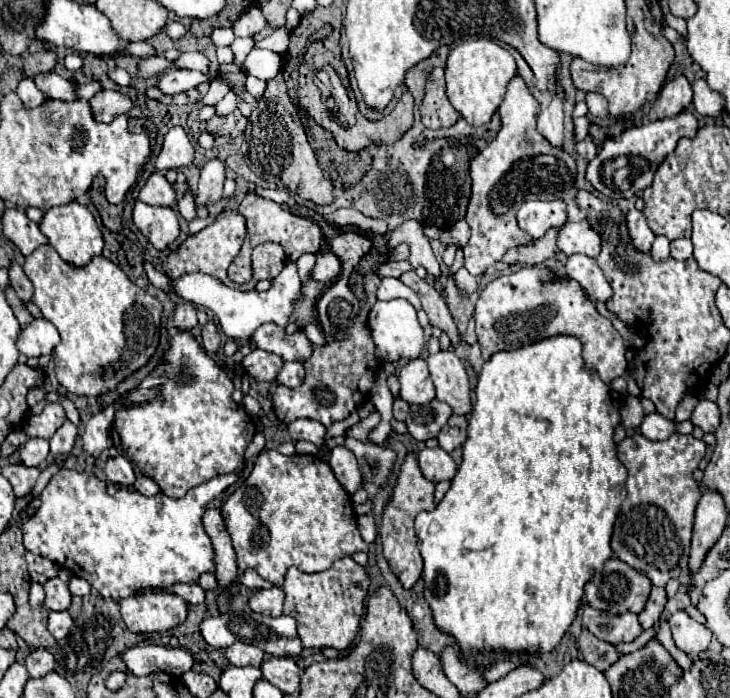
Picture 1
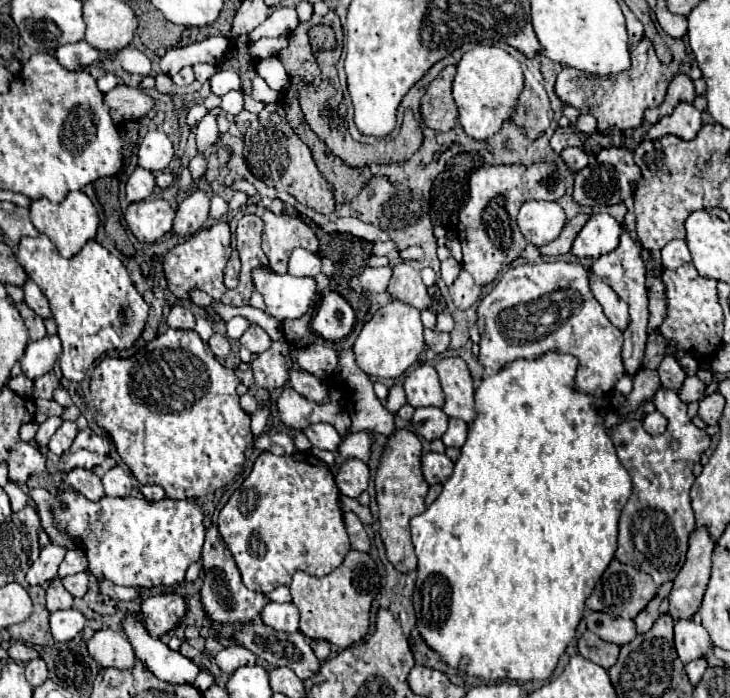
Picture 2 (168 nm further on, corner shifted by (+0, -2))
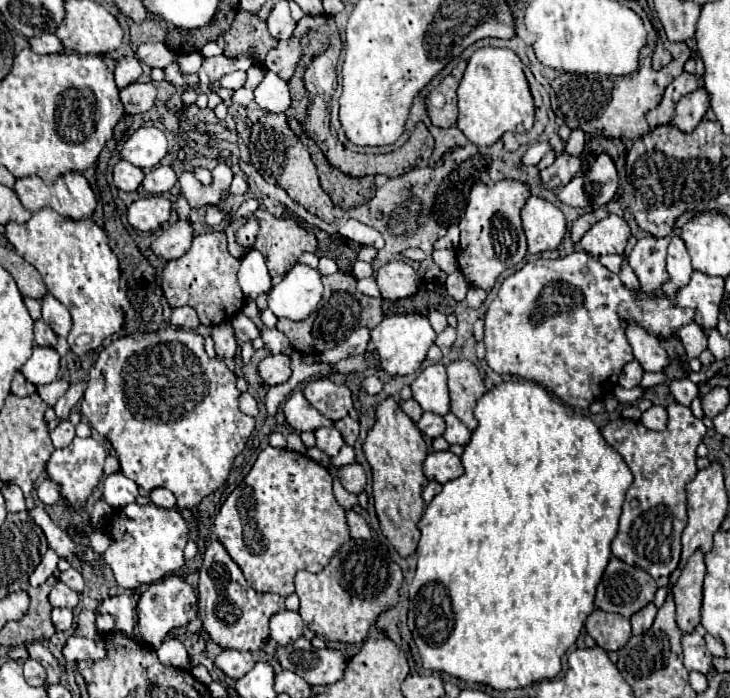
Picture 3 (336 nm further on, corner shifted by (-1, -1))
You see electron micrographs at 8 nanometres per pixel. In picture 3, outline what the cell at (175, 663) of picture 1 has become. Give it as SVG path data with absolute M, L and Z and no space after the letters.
M70 636L62 648L62 654L70 662L100 660L102 656L106 656L106 644L94 642L88 638L80 638L80 636Z

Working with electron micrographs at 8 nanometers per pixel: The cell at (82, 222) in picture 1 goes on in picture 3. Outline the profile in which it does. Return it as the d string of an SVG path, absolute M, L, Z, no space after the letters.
M68 172L68 174L60 174L52 184L46 184L40 176L24 176L24 178L16 178L14 182L14 192L18 194L22 206L30 212L36 212L38 208L52 208L58 214L72 218L72 220L84 220L90 218L94 208L96 208L96 196L88 184L88 180L84 178L84 174L80 172Z

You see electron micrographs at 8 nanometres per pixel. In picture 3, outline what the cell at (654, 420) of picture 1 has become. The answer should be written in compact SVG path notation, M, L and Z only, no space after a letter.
M652 406L646 412L642 412L640 422L650 430L664 430L668 424L668 412L664 406Z

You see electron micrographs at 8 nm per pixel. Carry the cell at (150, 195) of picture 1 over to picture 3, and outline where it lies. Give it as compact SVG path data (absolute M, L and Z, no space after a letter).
M120 160L114 166L112 174L114 174L114 184L124 192L134 192L144 180L144 172L126 160Z

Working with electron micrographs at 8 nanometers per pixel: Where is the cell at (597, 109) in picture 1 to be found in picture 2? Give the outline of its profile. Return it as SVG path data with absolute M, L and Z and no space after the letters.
M585 111L585 113L581 113L581 117L577 119L577 129L583 131L583 133L591 133L591 131L597 129L597 119L595 119L589 111Z

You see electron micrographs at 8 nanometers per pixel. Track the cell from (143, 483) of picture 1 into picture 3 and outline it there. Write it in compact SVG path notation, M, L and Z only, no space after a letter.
M156 488L156 490L152 490L152 492L150 492L150 500L152 500L156 506L160 506L160 508L174 508L174 506L176 506L174 494L172 494L170 490L166 490L166 488Z

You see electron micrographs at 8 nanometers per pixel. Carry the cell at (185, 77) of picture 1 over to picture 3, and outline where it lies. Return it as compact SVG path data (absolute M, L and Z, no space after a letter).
M196 50L196 52L190 52L190 54L186 54L186 56L178 56L178 64L180 64L180 68L182 68L182 72L198 72L200 70L200 64L202 64L202 60L204 60L204 56Z

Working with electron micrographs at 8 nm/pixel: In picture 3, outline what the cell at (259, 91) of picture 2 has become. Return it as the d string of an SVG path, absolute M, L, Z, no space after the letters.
M266 72L260 86L254 90L256 104L266 112L286 112L290 106L288 84L274 72Z

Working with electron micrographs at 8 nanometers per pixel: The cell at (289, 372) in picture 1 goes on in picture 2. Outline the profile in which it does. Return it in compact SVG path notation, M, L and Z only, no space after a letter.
M301 369L289 371L289 383L297 393L309 397L311 401L325 401L327 391L329 391L329 383L325 383L325 381L313 377L311 373L305 373Z

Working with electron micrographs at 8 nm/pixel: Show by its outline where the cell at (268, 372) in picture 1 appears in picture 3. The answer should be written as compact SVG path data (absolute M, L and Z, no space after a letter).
M270 354L270 356L266 356L260 362L258 370L260 370L262 380L266 384L270 384L270 386L284 384L290 378L290 374L292 374L292 370L290 370L290 358L284 356L284 354Z

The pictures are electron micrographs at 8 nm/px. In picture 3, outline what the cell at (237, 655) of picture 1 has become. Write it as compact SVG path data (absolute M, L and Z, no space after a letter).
M222 650L216 656L216 666L230 676L232 680L242 678L246 672L254 668L254 656L250 652L240 652L240 650Z

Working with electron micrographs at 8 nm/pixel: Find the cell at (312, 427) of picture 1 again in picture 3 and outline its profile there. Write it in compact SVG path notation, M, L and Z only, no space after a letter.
M318 428L316 432L316 446L326 452L328 456L336 456L344 444L340 432L336 428Z

